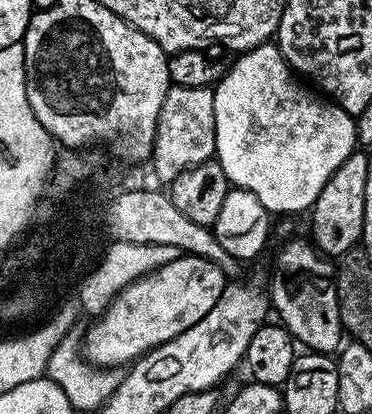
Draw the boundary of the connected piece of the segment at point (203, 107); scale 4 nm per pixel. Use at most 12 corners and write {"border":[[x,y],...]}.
{"border":[[170,85],[151,167],[161,184],[217,148],[207,86]]}

